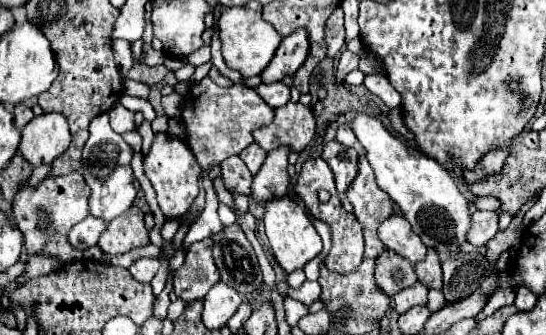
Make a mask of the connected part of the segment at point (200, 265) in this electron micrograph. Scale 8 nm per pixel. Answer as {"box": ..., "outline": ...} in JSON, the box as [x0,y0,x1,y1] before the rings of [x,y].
{"box":[173,239,221,305],"outline":[[[211,239],[193,243],[185,255],[183,267],[173,277],[173,289],[177,297],[185,301],[185,305],[203,299],[207,291],[221,281],[219,269],[211,255],[213,245],[215,243]]]}

